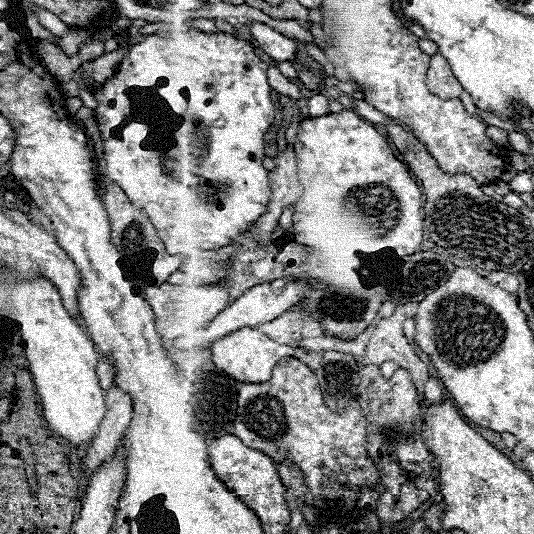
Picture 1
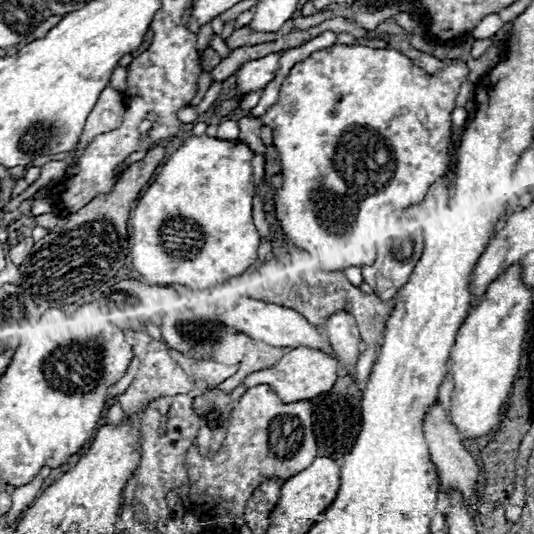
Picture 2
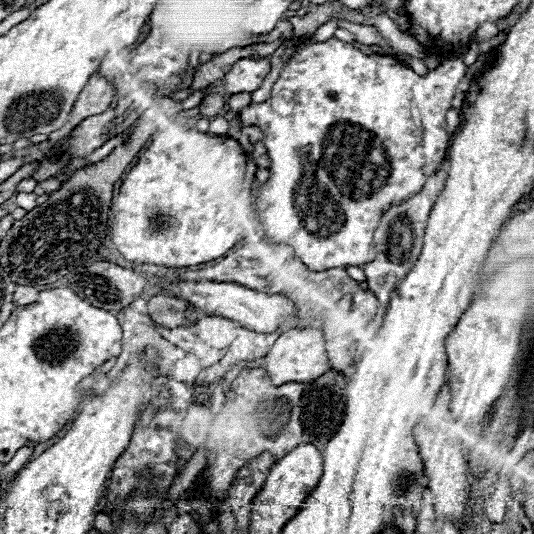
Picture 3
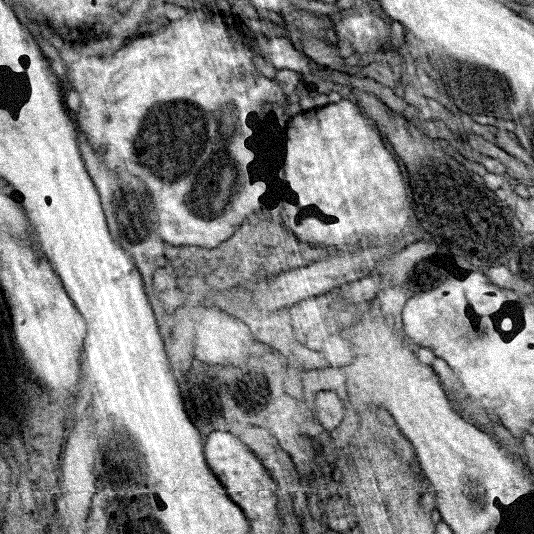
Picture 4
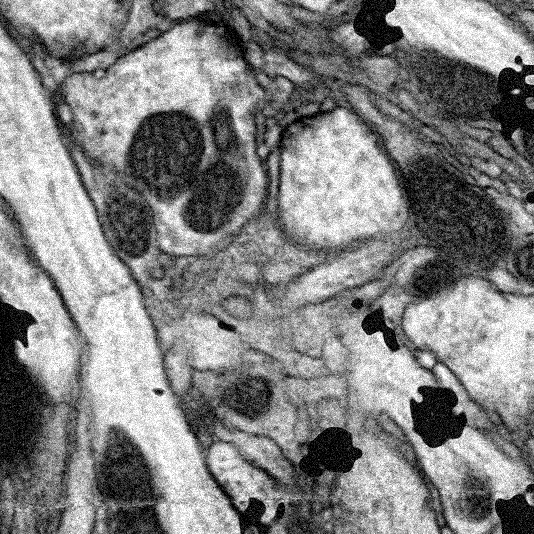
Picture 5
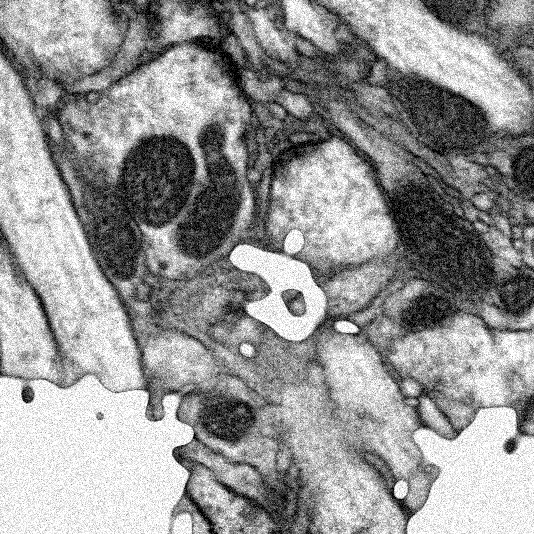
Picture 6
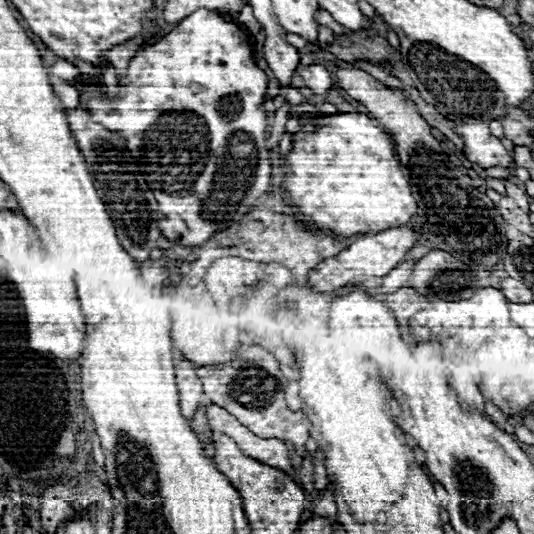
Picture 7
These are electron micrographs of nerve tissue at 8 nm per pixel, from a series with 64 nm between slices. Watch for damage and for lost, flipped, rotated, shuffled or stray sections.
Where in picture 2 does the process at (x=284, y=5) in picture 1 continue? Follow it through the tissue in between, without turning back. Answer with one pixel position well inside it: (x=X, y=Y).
(x=244, y=37)

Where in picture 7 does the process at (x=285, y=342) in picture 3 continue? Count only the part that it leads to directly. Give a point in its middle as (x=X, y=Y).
(x=207, y=330)

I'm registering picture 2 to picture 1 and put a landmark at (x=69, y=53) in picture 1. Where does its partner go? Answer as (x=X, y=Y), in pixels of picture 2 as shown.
(x=472, y=54)

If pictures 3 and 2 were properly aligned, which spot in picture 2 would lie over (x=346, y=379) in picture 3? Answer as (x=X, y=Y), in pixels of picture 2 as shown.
(x=359, y=390)

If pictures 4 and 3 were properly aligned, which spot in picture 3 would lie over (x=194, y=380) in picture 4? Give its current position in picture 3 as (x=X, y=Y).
(x=331, y=392)

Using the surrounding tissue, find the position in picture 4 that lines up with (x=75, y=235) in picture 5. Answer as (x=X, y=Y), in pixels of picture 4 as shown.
(x=78, y=221)

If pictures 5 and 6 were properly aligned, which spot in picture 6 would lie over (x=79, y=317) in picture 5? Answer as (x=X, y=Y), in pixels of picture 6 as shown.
(x=65, y=338)

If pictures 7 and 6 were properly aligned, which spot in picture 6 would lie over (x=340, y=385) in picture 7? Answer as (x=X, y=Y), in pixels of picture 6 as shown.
(x=310, y=412)

